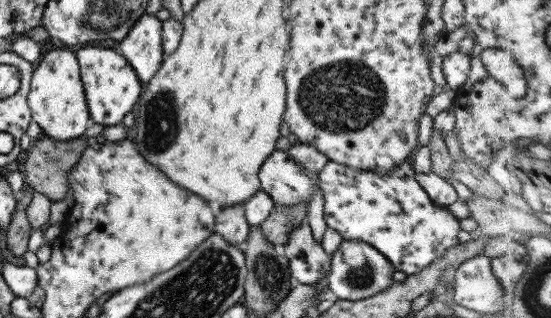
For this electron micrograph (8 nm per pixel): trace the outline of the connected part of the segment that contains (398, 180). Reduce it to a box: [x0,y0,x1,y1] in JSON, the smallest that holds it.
[316,158,460,275]

